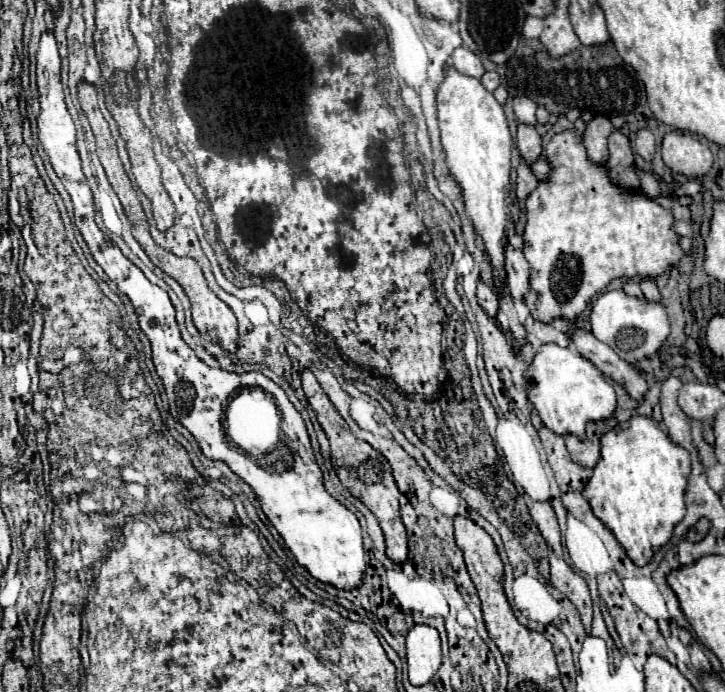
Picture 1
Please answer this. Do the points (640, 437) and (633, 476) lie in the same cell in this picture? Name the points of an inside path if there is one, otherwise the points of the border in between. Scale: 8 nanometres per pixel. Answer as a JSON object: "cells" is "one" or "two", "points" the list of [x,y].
{"cells":"one","points":[[634,476]]}

